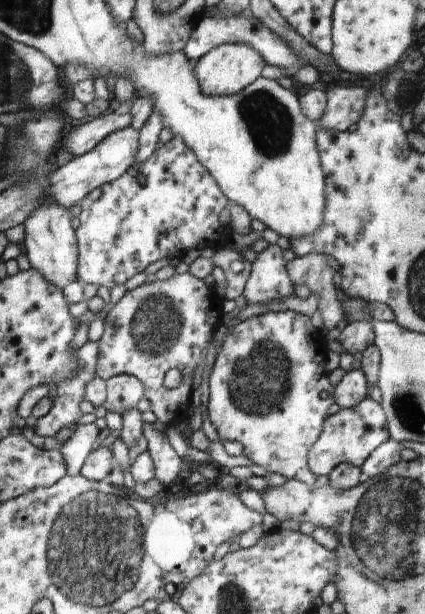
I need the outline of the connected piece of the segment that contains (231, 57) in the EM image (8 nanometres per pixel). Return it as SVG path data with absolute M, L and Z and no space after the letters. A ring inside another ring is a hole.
M231 43L218 46L202 56L194 72L205 96L224 97L245 91L250 84L261 78L265 65L264 58L256 49L246 44Z

